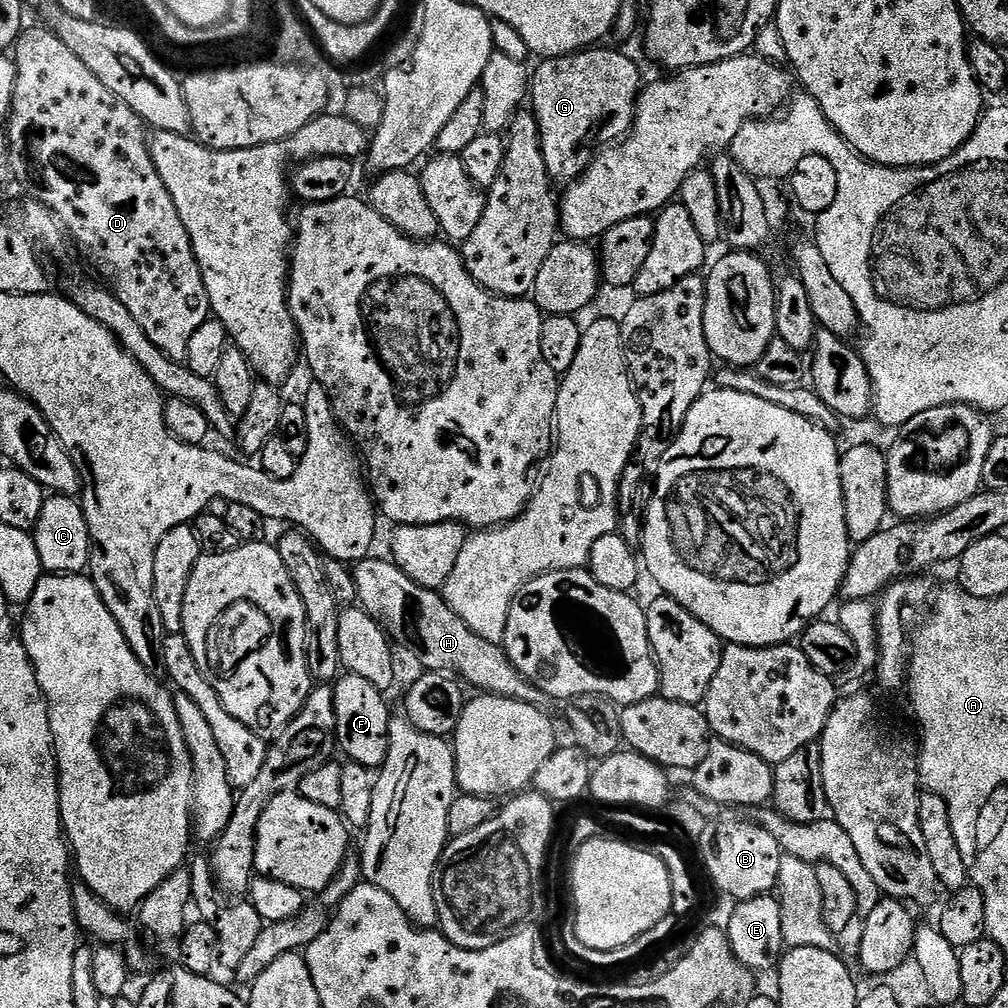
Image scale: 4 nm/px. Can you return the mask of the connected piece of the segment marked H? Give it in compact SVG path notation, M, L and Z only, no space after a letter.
M372 559L358 560L351 565L359 607L379 622L397 645L413 648L421 669L455 674L465 685L473 684L484 694L514 698L527 704L541 703L542 693L513 666L503 647L474 634L437 589L423 588L391 559Z

